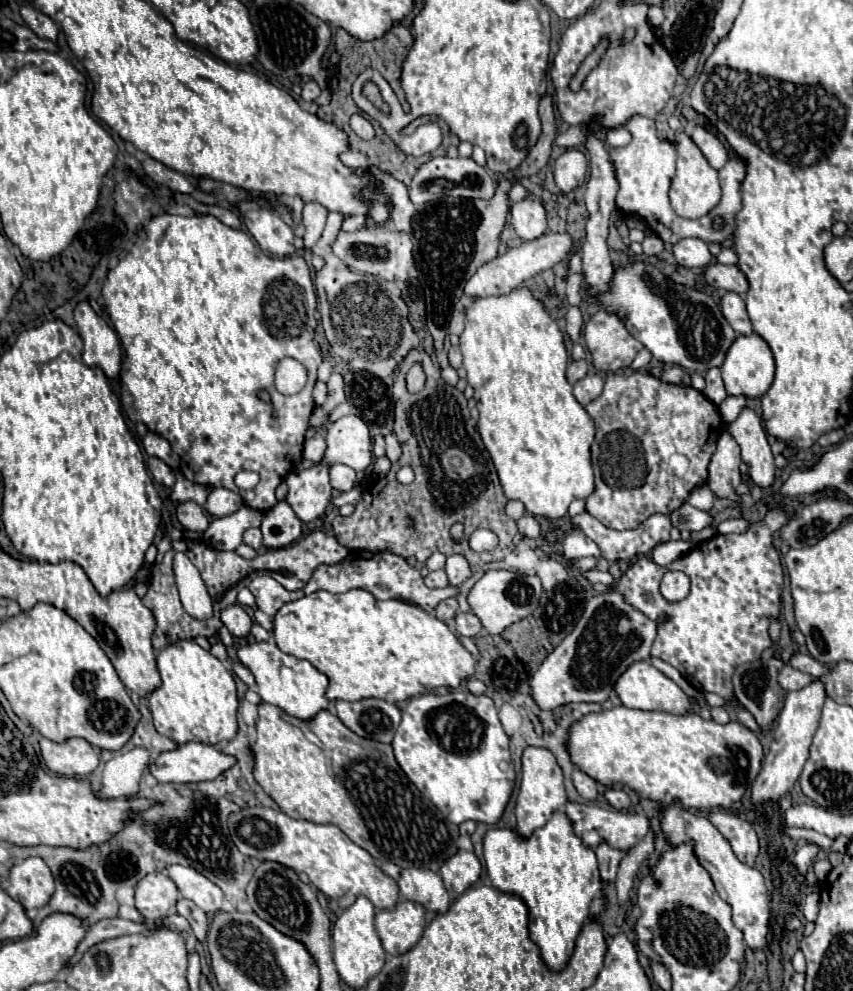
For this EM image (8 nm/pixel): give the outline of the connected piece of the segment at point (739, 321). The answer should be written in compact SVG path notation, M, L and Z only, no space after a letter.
M725 292L721 296L721 312L725 314L725 320L733 326L733 330L737 334L751 334L753 332L753 326L751 326L751 320L747 316L747 310L745 310L745 302L739 294L735 292Z

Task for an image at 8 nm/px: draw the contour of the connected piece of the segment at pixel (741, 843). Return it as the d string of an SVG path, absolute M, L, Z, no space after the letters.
M711 812L709 820L729 840L737 858L741 862L753 866L753 862L759 854L759 840L757 840L753 826L747 820L741 820L737 816L731 816L725 812Z

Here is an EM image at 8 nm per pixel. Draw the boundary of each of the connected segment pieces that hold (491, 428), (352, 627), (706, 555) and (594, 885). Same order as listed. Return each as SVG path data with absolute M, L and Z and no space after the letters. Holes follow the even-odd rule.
M527 286L507 296L475 298L465 314L465 330L459 336L467 382L475 390L479 422L477 430L495 464L501 486L509 500L521 500L531 514L561 518L575 498L587 498L593 484L589 448L593 444L593 420L575 400L566 378L570 358L563 344L563 332Z
M353 588L345 594L331 594L325 590L313 592L309 596L283 604L271 622L273 638L281 652L309 660L321 674L329 678L329 688L325 692L327 700L357 702L363 698L383 698L387 702L401 702L431 688L457 688L475 672L475 658L461 646L445 622L407 602L381 602L361 588Z
M797 498L789 500L781 508L769 510L763 520L749 524L747 532L717 534L669 566L657 566L649 556L643 556L615 584L615 590L647 618L667 618L657 626L651 654L675 666L697 690L715 692L731 700L733 690L729 678L741 664L741 656L743 662L759 660L761 652L773 644L767 630L771 620L779 616L783 588L783 568L779 552L773 546L773 534L781 530L799 506L801 502ZM667 570L679 570L691 578L691 592L681 602L671 604L659 594L659 582Z
M557 810L549 822L529 838L521 838L513 826L487 830L483 856L491 884L501 892L517 894L527 904L529 936L539 946L545 964L551 970L561 970L575 948L575 938L585 918L589 918L589 902L597 898L605 886L593 848L585 846L575 834L569 816Z

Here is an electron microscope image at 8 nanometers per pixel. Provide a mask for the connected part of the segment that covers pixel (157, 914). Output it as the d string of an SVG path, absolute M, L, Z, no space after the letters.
M151 872L135 886L135 908L145 920L161 920L177 904L179 890L165 872Z

